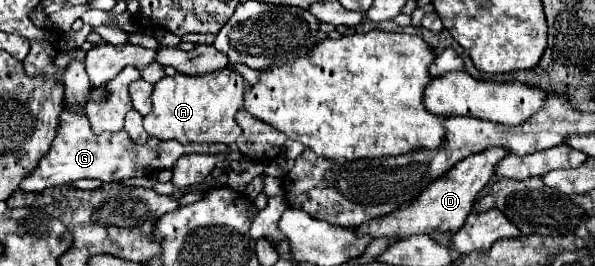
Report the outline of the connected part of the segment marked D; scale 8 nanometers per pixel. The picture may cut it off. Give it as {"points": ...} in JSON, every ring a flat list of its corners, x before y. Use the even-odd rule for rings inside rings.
{"points":[[485,149,481,153,469,155,465,161,459,161,445,177,439,177,413,205,405,205,401,213,393,213,393,217,385,217,385,221,371,221,369,225,361,225,357,229,361,235,371,237,411,237,411,235,431,235,433,231,457,231,465,223,465,217,473,211,477,195,491,181,497,169,497,161,501,161,509,149]]}

